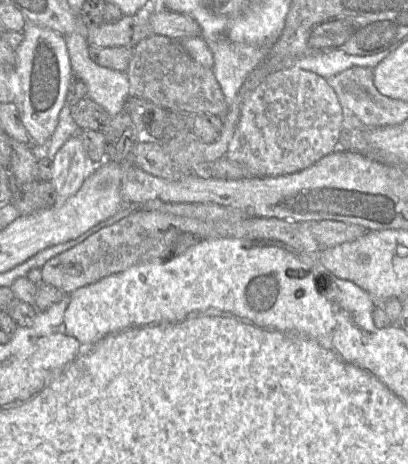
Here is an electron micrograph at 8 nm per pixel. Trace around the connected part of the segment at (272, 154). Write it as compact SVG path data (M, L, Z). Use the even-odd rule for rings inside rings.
M291 68L268 75L242 102L241 113L224 158L246 167L253 177L276 177L305 170L338 149L343 110L335 91L321 76Z

